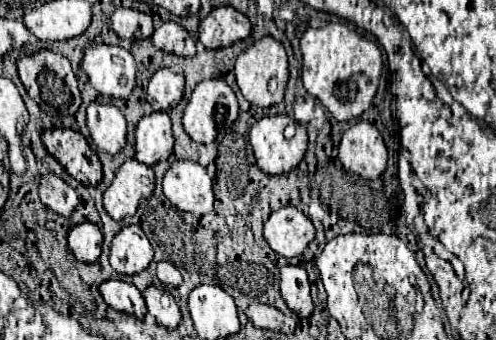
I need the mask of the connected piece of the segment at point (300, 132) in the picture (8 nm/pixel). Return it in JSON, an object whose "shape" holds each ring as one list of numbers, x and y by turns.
{"shape":[[265,116,249,132,251,146,257,158,257,166,271,176,287,174,299,166,307,152,307,132,301,124,295,124,297,134,293,140,283,136,283,130,291,124,289,116]]}

